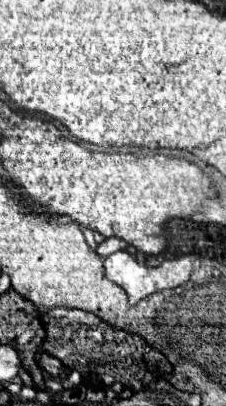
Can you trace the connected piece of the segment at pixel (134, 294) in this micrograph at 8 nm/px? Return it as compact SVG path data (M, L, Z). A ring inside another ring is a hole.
M126 250L114 252L110 256L104 258L104 270L106 270L106 278L116 282L118 286L122 286L128 294L128 304L134 306L138 304L142 298L158 292L158 290L166 290L166 288L176 288L184 282L190 280L190 274L194 270L194 258L192 256L180 256L180 258L172 258L162 262L160 266L146 266L142 262L138 262L134 256L130 256Z

